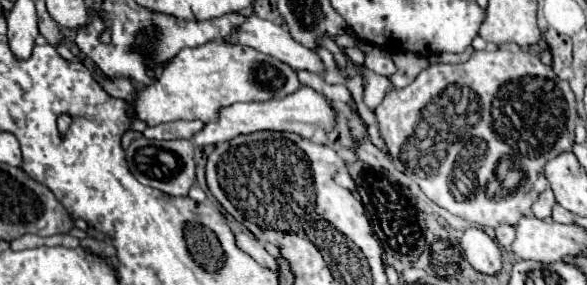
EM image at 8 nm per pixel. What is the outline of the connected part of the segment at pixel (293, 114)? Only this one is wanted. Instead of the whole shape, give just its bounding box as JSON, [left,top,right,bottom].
[192,87,334,147]

